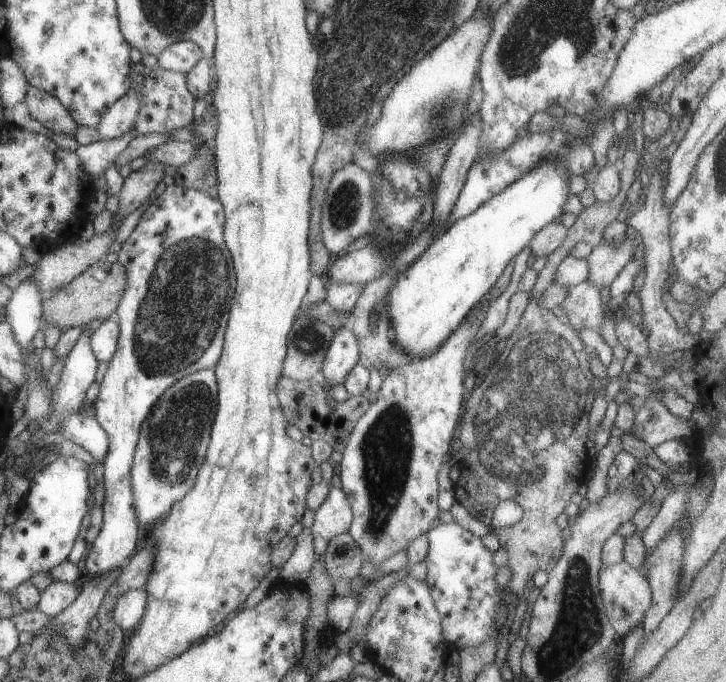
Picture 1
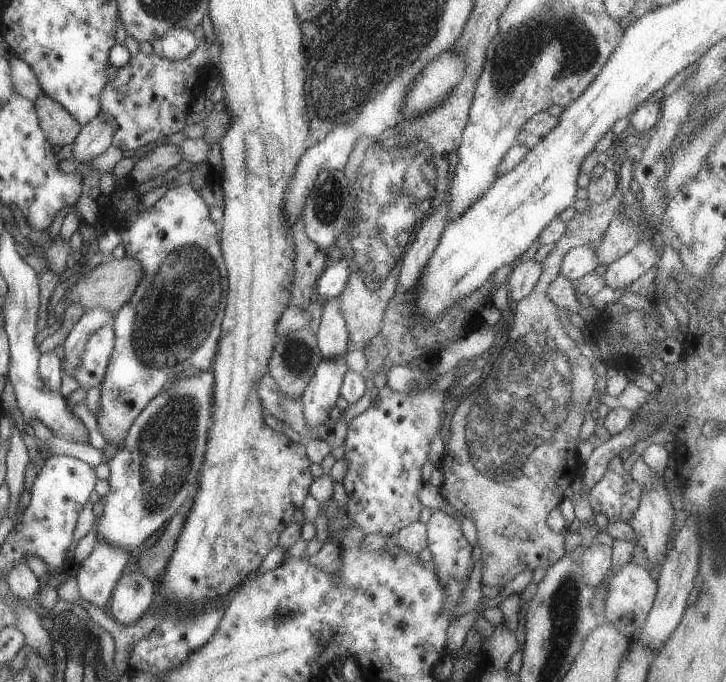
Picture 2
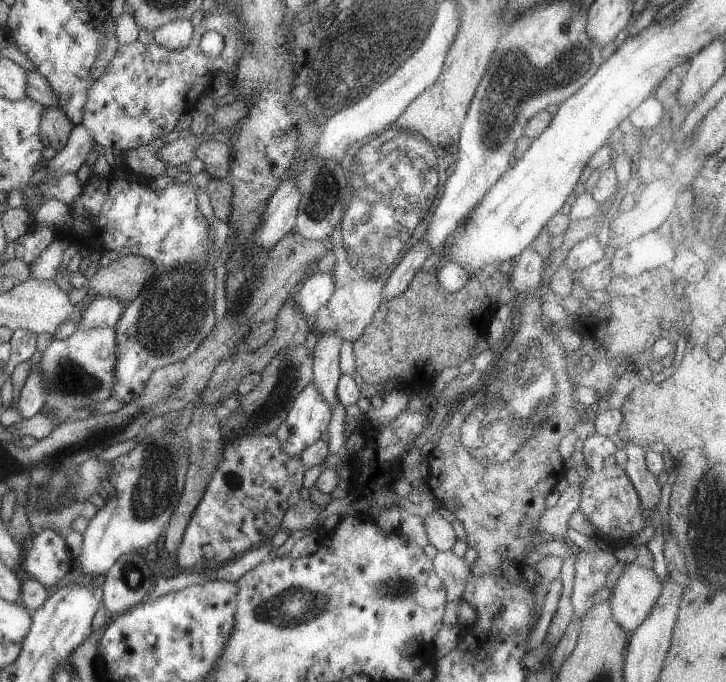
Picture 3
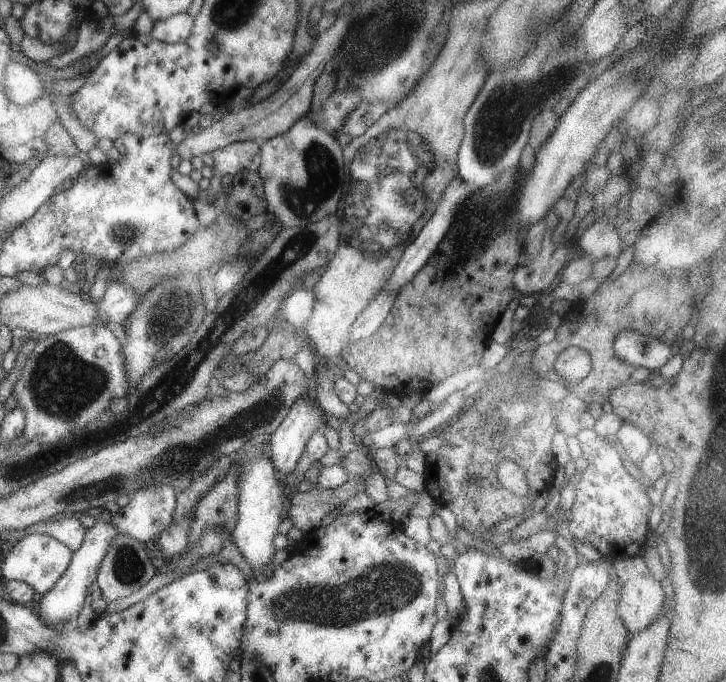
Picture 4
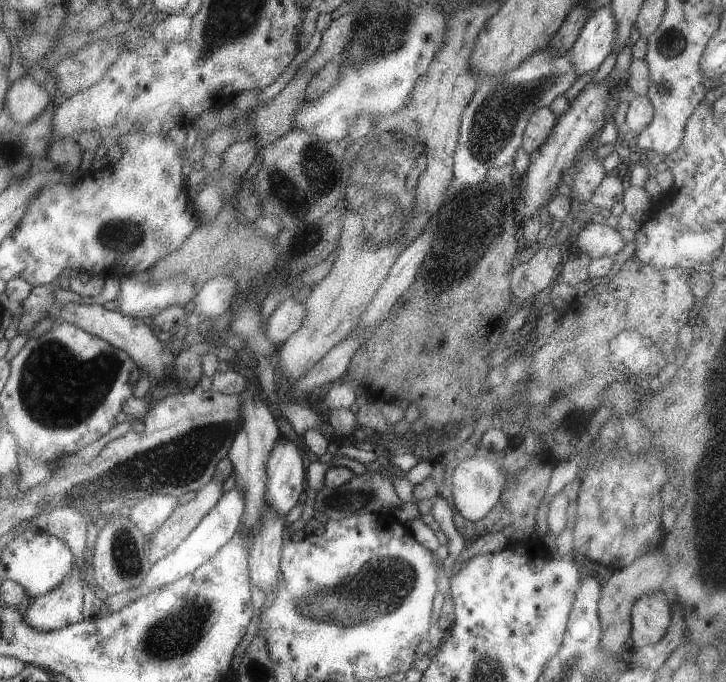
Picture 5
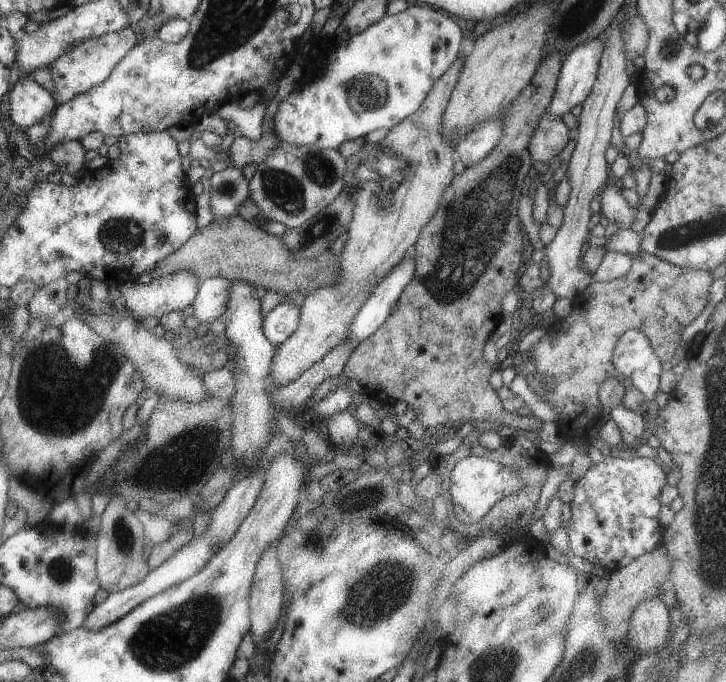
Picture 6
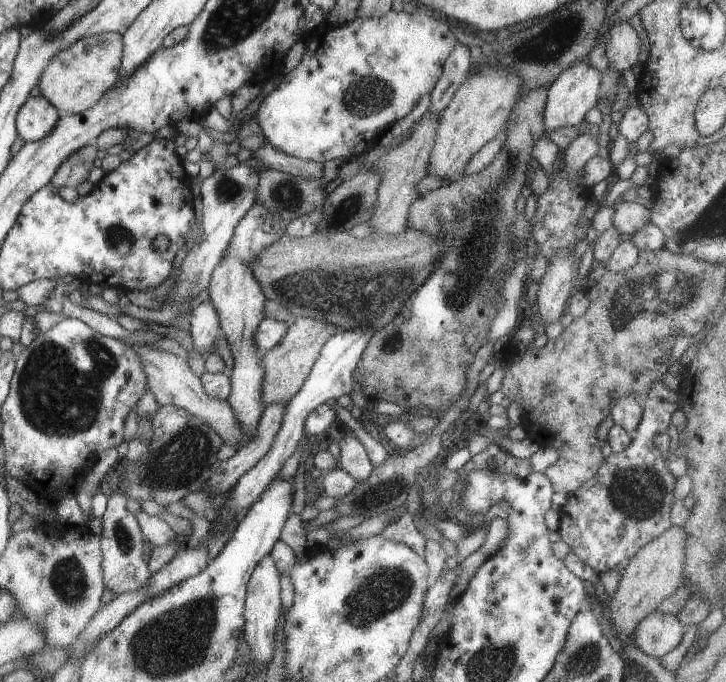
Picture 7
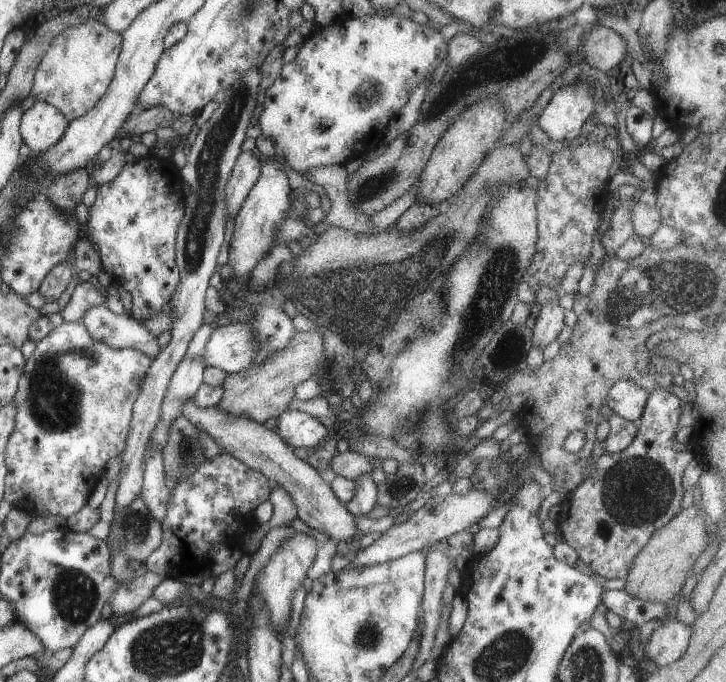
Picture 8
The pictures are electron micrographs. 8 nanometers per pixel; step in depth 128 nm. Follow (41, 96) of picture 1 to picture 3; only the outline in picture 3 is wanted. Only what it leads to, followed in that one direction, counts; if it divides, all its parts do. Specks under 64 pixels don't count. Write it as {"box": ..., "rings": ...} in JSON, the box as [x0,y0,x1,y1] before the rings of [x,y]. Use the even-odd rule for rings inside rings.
{"box":[39,106,74,152],"rings":[[[45,106],[39,122],[39,138],[45,147],[59,152],[68,141],[69,133],[74,127],[60,106]]]}

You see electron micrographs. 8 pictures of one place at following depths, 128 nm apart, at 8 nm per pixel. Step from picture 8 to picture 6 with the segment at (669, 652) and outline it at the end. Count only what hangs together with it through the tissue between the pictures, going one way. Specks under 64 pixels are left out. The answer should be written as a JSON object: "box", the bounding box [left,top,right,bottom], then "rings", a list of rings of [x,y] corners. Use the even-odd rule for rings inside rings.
{"box":[627,599,670,654],"rings":[[[646,599],[630,613],[627,638],[642,654],[662,653],[670,638],[669,609],[660,599]]]}

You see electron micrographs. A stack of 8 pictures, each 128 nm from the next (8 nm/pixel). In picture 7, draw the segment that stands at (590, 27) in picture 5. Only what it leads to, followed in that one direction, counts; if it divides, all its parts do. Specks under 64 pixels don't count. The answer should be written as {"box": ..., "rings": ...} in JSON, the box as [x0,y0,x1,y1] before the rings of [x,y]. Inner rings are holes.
{"box":[543,59,602,132],"rings":[[[586,59],[573,62],[565,70],[562,70],[549,85],[543,112],[544,132],[551,132],[551,130],[557,130],[557,128],[563,126],[579,124],[583,120],[585,112],[597,104],[602,74],[585,61]]]}

